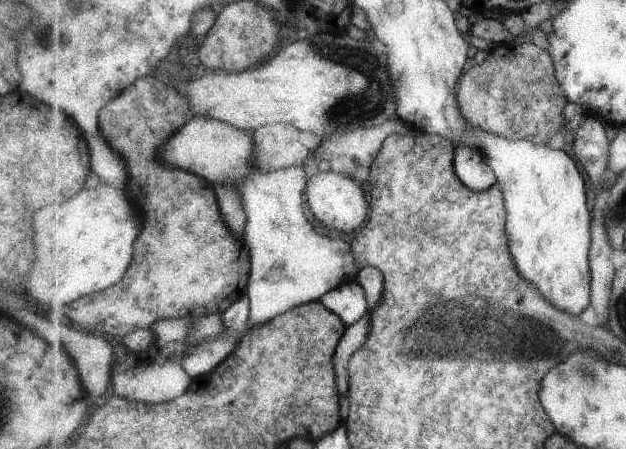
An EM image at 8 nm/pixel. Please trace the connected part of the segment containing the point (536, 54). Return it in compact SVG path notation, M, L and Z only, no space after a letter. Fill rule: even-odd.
M529 40L498 44L489 52L489 58L485 62L472 66L462 76L457 100L463 116L471 126L477 126L491 134L499 134L507 140L530 140L547 146L551 138L559 136L561 128L565 128L563 110L570 102L556 76L550 52Z

